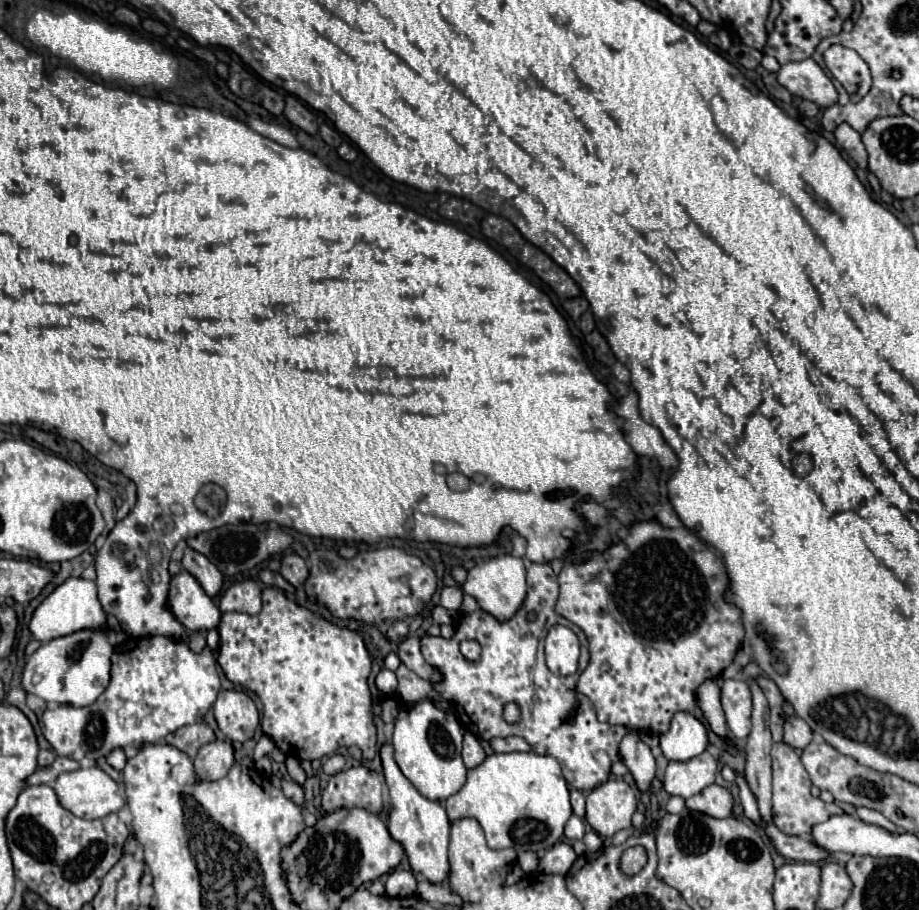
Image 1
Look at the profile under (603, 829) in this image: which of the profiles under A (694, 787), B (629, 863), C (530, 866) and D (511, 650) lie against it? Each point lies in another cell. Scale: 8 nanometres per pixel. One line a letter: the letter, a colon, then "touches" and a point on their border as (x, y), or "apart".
A: apart
B: apart
C: apart
D: touches (599, 783)

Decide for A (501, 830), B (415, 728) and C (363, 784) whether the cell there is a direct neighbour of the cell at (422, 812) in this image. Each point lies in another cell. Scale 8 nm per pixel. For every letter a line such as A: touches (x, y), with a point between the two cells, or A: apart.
A: touches (446, 812)
B: touches (409, 780)
C: touches (384, 781)

